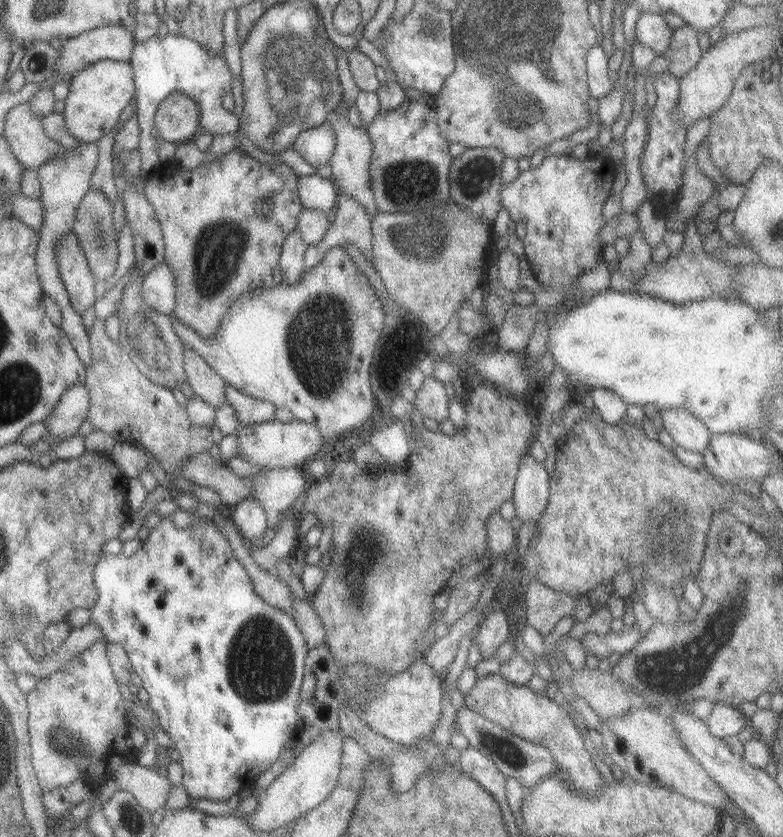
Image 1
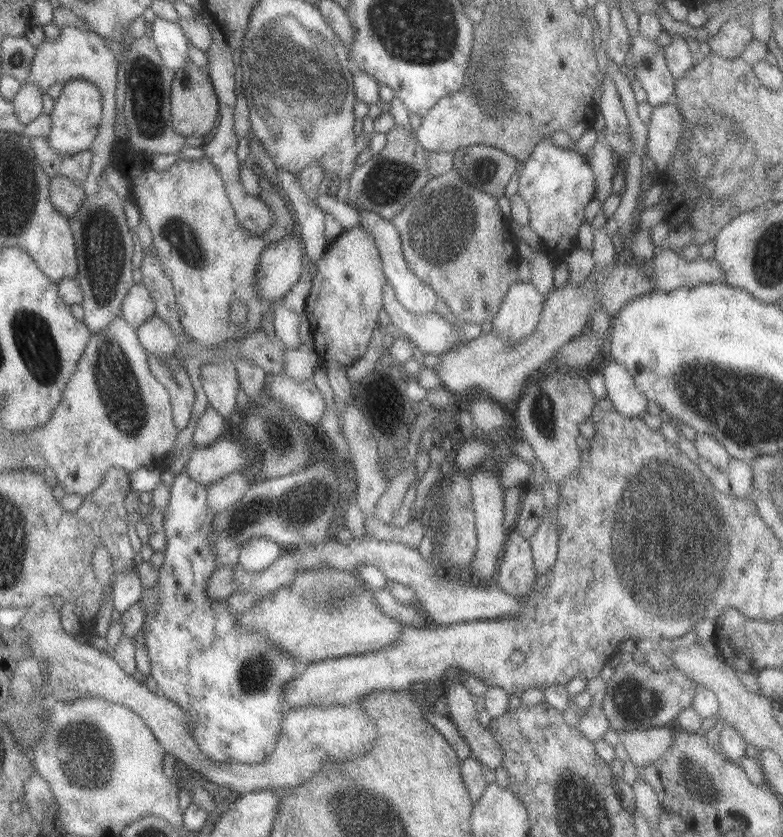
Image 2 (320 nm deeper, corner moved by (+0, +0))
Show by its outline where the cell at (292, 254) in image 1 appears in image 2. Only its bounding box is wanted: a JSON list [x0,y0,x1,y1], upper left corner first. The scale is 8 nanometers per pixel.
[271,300,299,351]

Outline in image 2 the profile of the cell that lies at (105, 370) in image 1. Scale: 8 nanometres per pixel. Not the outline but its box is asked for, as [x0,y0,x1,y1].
[10,314,177,497]

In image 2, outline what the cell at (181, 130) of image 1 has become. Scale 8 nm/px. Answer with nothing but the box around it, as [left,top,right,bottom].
[170,60,218,138]

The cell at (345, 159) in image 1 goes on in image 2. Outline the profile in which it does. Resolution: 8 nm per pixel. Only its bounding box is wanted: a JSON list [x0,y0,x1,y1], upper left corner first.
[357,208,436,315]

